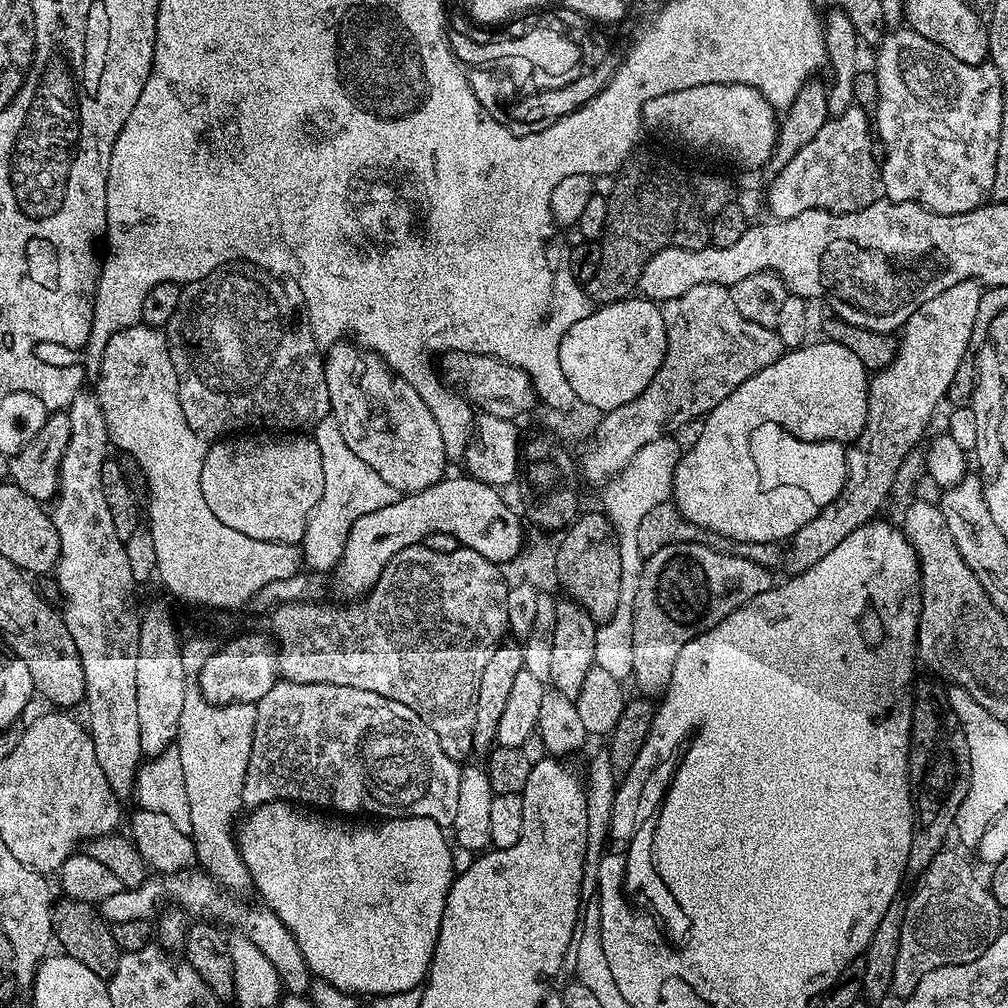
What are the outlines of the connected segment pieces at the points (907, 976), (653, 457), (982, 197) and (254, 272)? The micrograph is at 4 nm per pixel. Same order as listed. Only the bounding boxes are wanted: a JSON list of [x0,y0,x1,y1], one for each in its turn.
[[892,850,1001,998],[594,434,682,682],[874,26,1006,216],[166,262,332,442]]

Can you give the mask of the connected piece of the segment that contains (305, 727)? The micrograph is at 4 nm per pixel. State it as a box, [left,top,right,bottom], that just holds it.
[240,679,436,818]

